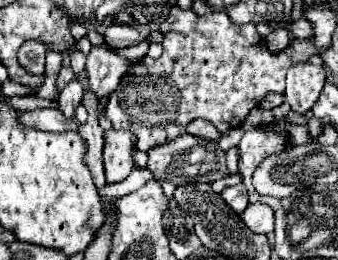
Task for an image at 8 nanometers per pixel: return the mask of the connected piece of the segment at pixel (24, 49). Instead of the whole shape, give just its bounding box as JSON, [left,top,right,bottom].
[17,40,47,74]

